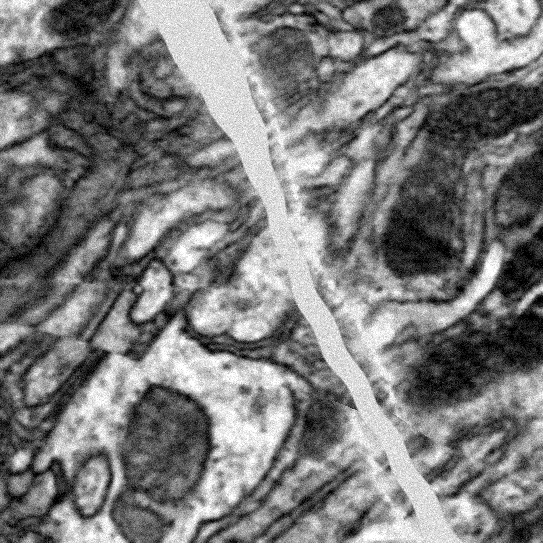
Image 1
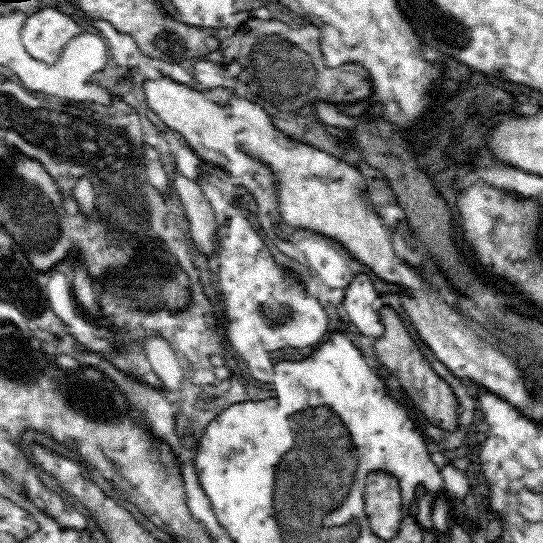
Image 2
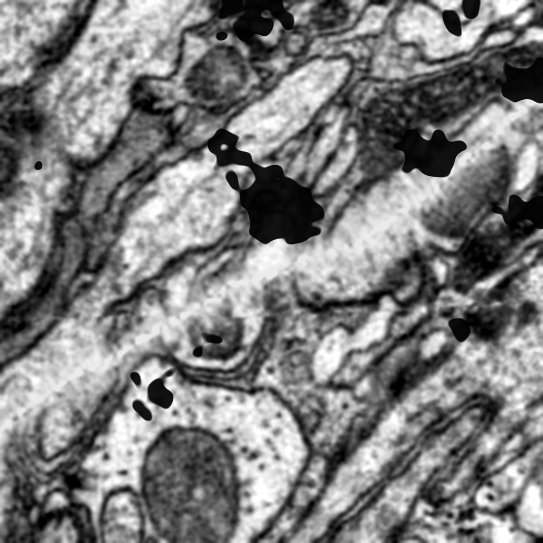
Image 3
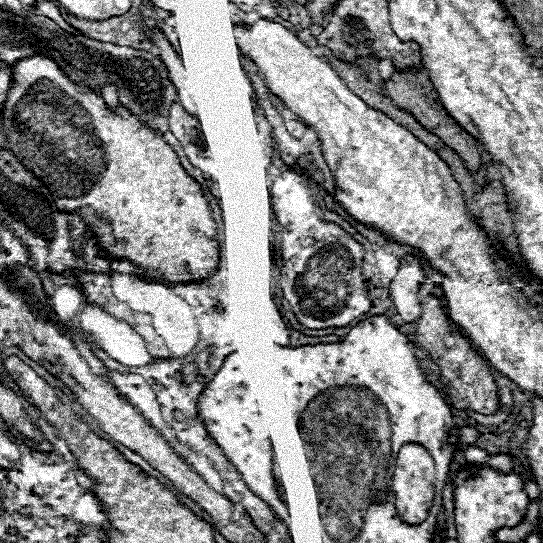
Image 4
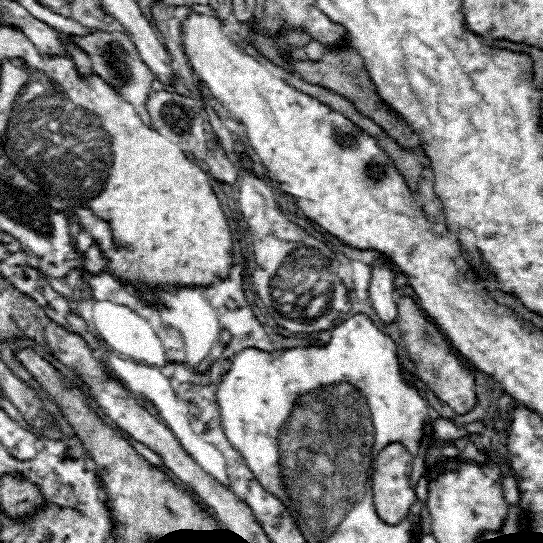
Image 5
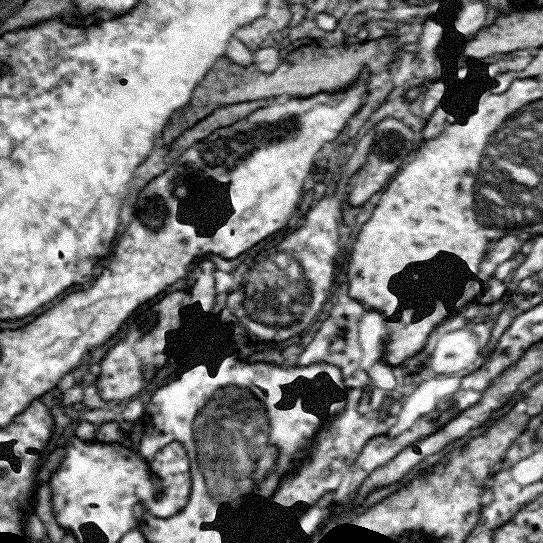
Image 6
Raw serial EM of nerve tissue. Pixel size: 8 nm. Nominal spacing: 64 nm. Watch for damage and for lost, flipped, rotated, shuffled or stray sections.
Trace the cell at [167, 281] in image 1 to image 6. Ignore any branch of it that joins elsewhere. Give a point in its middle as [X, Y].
[202, 292]

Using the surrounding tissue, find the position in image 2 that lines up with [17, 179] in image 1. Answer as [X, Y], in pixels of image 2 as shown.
[505, 199]

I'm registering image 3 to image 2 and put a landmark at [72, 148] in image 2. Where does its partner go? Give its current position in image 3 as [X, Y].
[433, 114]

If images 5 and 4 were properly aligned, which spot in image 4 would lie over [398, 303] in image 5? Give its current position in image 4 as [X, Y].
[423, 304]

